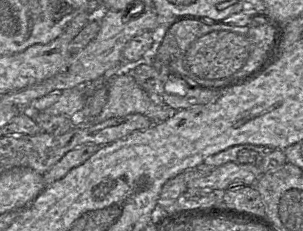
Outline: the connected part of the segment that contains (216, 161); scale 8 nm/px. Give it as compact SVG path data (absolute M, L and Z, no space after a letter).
M238 145L209 156L196 169L210 171L228 162L233 162L260 177L271 169L282 167L287 160L284 151L276 147Z

